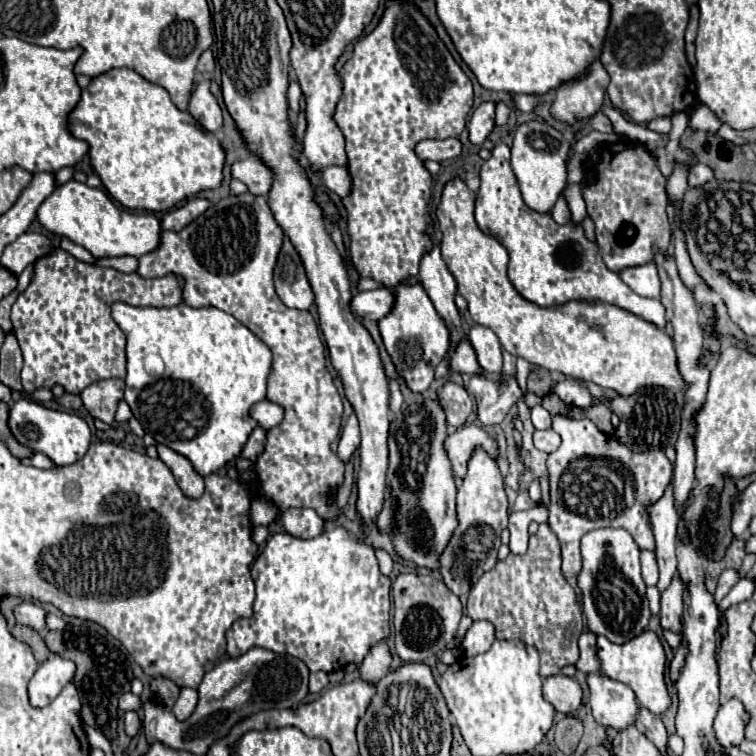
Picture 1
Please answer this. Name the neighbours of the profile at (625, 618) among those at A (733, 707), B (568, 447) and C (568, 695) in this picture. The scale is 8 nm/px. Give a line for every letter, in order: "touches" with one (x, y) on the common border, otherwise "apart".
A: apart
B: touches (604, 527)
C: apart

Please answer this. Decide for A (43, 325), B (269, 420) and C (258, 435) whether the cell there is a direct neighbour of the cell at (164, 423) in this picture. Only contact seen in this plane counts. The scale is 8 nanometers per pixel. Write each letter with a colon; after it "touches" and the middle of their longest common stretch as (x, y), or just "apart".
A: touches (123, 331)
B: touches (250, 409)
C: touches (246, 441)

